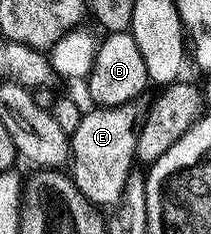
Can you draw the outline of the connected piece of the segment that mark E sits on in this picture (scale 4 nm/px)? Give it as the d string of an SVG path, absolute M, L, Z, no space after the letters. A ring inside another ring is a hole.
M140 102L122 107L97 107L86 110L79 125L71 132L71 178L89 202L101 209L112 208L121 200L121 190L137 159L137 133L143 118Z

